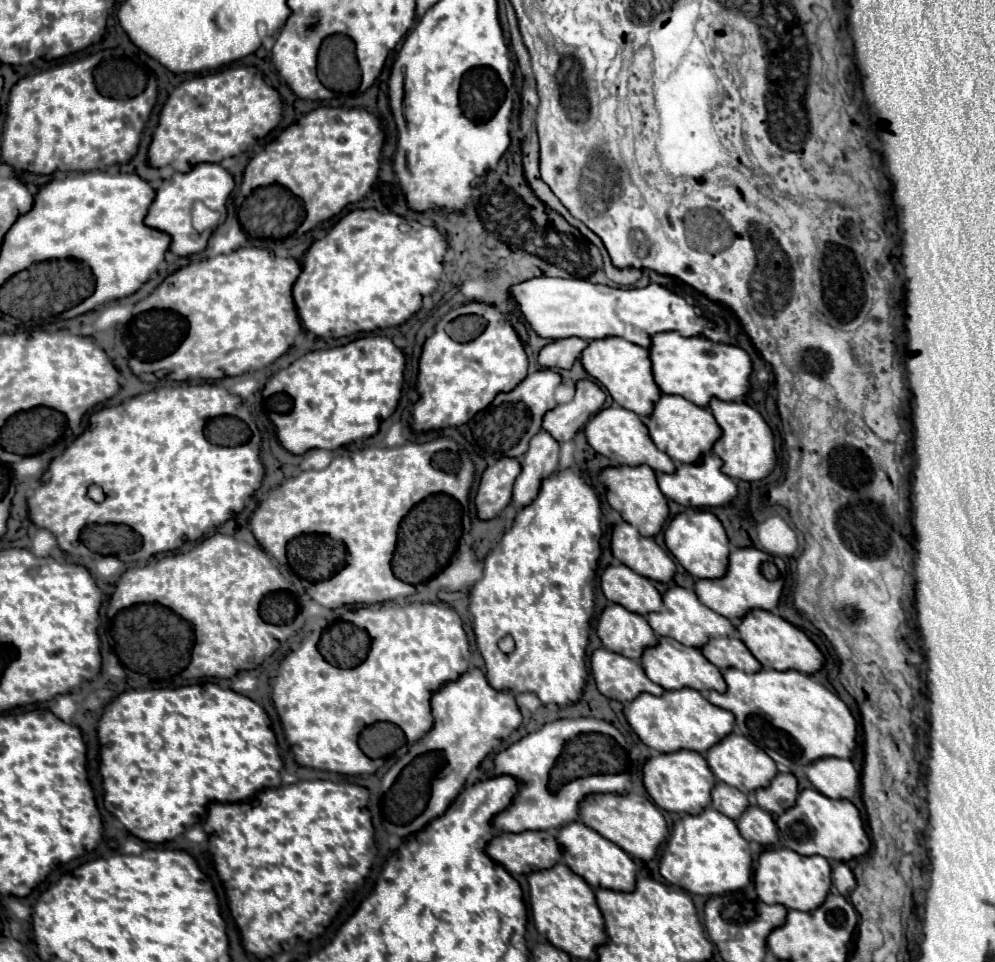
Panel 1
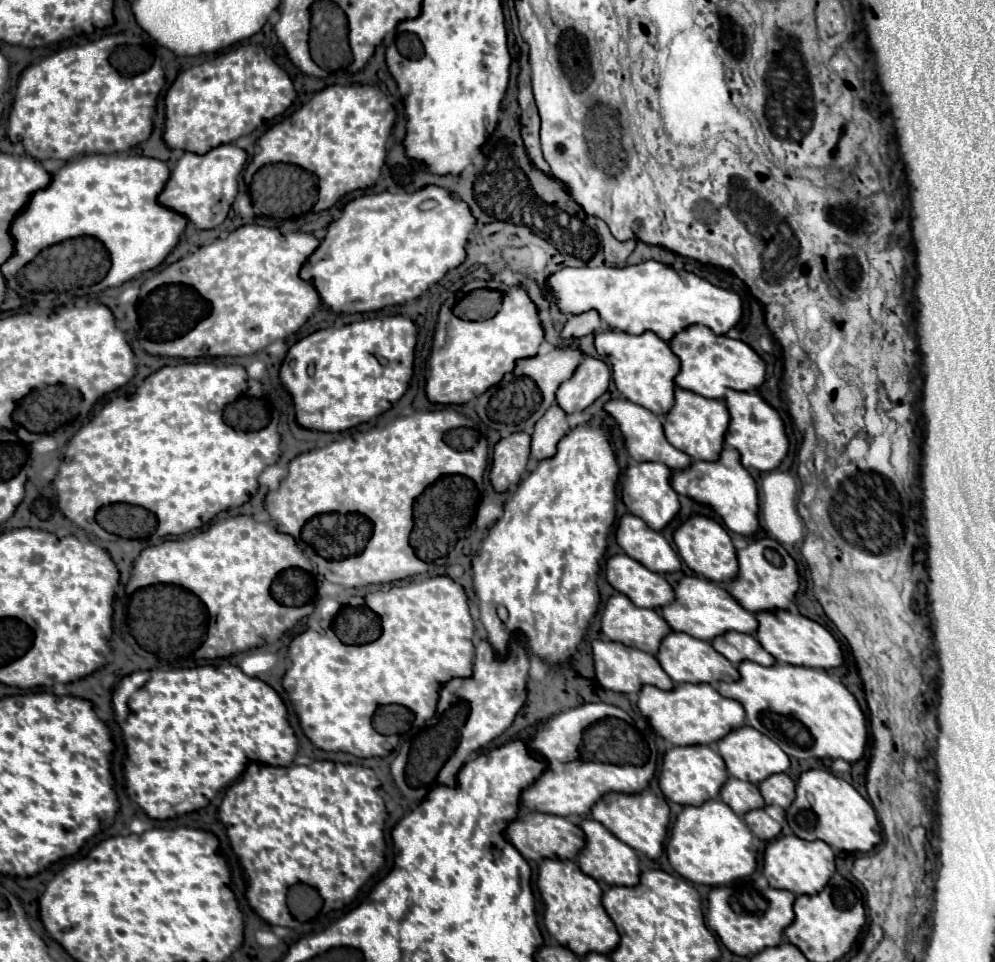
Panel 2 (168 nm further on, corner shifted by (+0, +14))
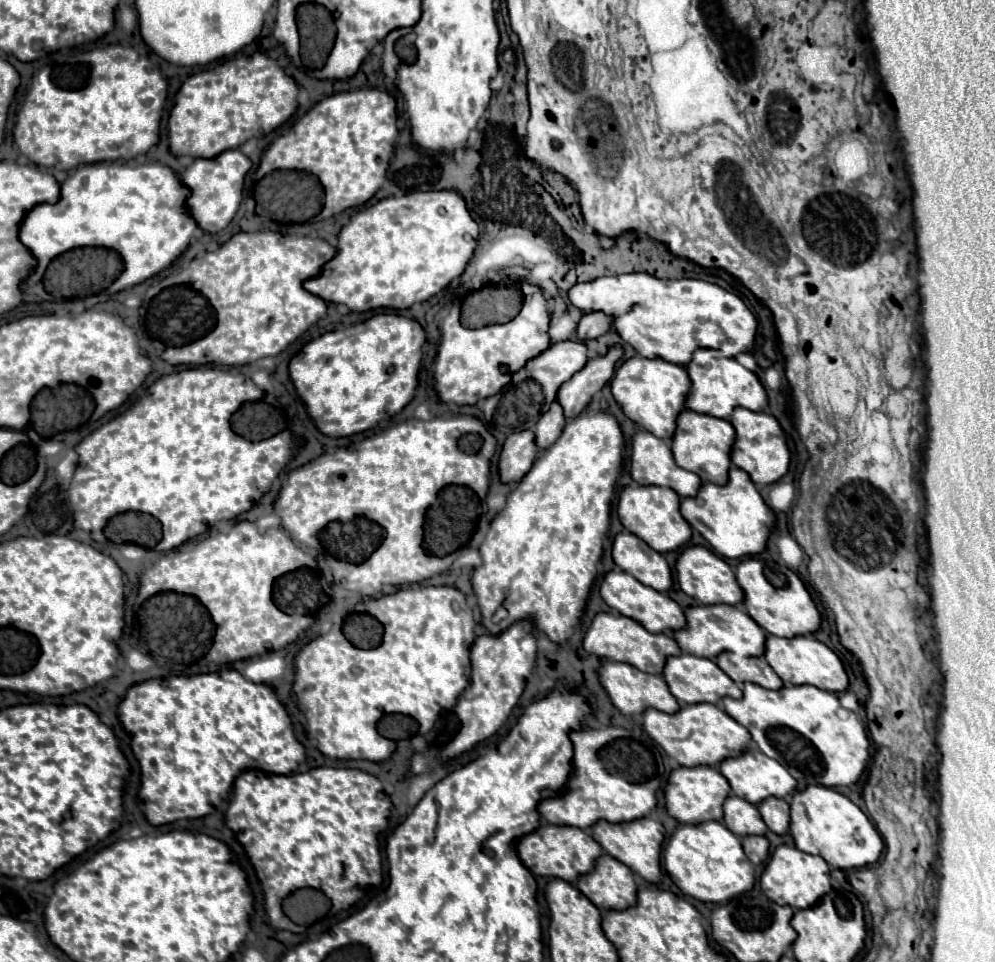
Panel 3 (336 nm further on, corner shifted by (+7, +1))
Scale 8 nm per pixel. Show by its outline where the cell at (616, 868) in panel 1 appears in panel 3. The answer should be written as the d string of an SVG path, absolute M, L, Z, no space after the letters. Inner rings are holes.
M607 853L595 861L595 867L589 873L579 875L575 885L601 911L621 911L637 903L633 871Z

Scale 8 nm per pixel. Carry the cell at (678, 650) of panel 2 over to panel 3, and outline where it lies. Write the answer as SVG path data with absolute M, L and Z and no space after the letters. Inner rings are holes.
M681 653L677 657L669 657L665 661L665 667L663 667L663 679L671 691L671 695L675 699L679 699L681 703L719 703L723 697L733 697L733 699L741 699L743 693L741 693L741 687L731 679L727 677L715 661L711 659L703 659L703 657L695 657L695 655L689 655L689 653Z

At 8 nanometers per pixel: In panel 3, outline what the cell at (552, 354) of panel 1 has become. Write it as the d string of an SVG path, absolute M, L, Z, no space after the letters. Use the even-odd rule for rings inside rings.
M585 313L579 321L577 327L577 339L579 341L589 341L589 339L597 339L599 335L607 333L611 327L611 317L607 317L605 313Z

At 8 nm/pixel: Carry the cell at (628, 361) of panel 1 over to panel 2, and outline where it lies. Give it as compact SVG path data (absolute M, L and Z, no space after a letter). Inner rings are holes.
M620 330L598 332L596 334L596 350L610 364L612 378L618 392L630 402L644 406L646 410L666 416L674 406L674 378L680 372L680 360L670 350L670 344L660 340L654 332L644 332L640 336L626 334Z

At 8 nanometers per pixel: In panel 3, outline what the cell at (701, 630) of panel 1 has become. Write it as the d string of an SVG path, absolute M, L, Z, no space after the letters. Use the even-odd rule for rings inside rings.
M693 605L685 609L687 625L683 629L671 631L671 637L677 641L683 653L705 657L715 661L719 653L733 651L745 657L759 657L765 651L767 633L741 609L735 605Z

